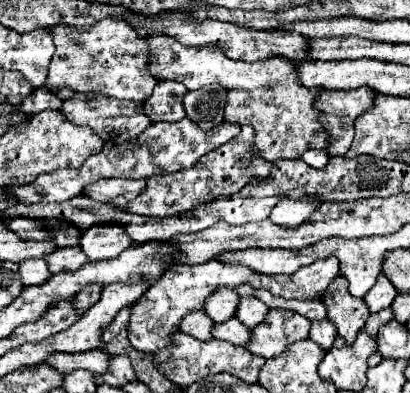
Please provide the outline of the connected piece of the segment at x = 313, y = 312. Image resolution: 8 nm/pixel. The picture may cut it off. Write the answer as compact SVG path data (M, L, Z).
M247 284L239 286L237 288L237 294L239 296L255 296L259 298L261 302L265 302L269 308L279 308L279 310L295 310L299 314L303 314L305 318L309 318L311 322L315 320L323 320L327 316L327 310L323 306L321 300L285 300L285 298L279 298L279 296L273 296L271 292L267 290L257 290L257 288L251 288Z

